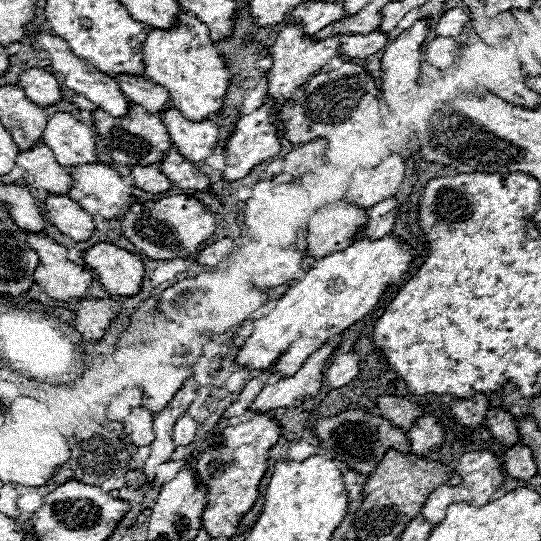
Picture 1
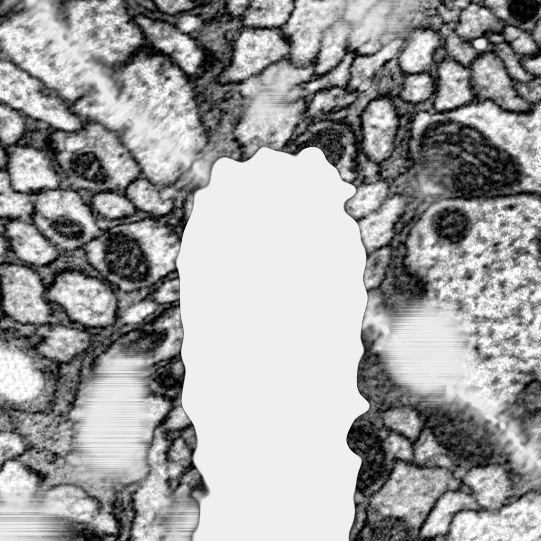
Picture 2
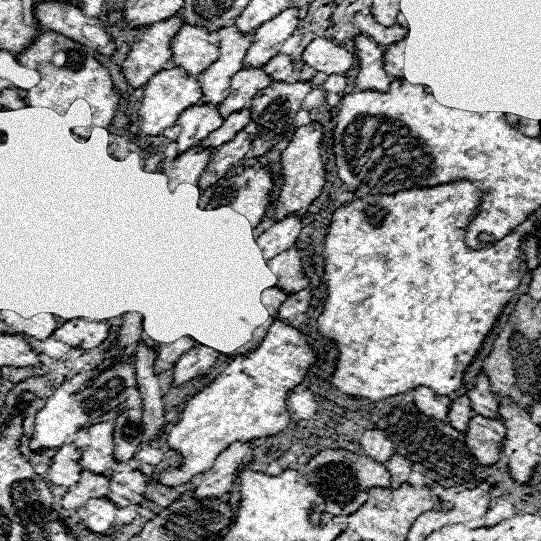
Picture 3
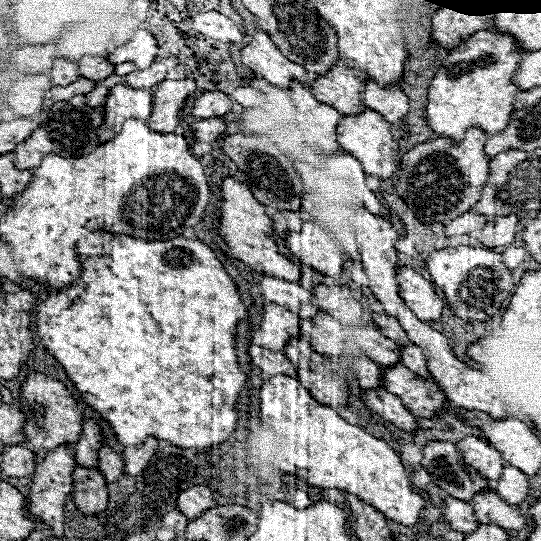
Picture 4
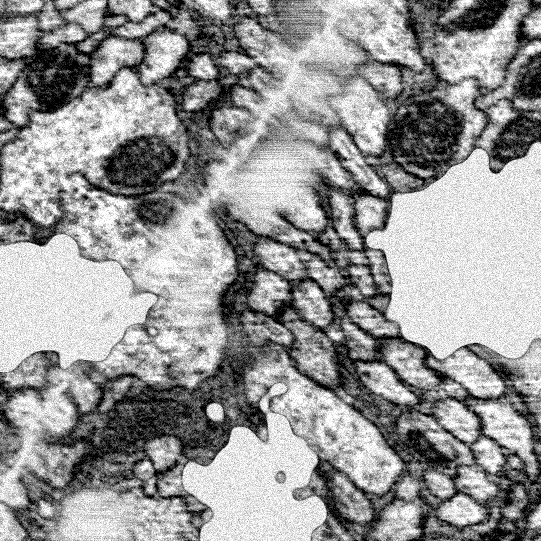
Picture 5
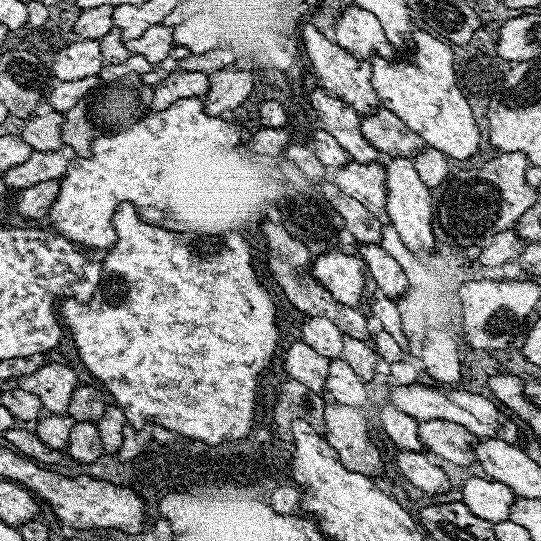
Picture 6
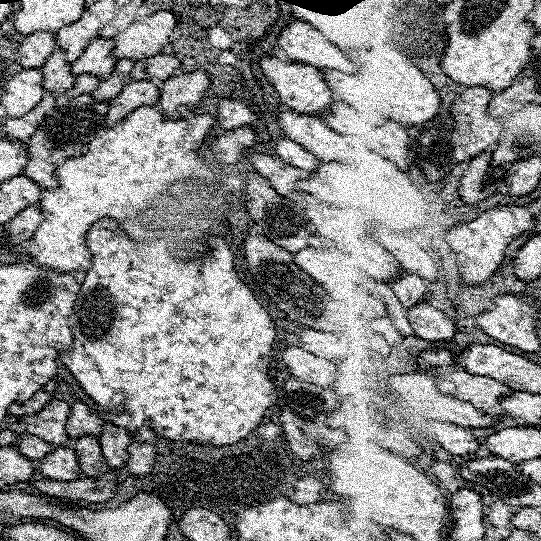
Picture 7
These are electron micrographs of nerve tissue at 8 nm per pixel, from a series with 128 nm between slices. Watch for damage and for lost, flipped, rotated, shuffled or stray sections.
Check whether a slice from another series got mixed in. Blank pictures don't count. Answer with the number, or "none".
none

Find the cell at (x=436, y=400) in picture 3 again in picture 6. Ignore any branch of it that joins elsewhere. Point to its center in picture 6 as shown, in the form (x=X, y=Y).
(x=134, y=442)

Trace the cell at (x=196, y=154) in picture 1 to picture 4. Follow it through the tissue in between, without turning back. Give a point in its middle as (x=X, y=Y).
(x=438, y=181)

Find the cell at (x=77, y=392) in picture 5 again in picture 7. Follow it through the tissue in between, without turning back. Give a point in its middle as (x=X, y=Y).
(x=114, y=441)

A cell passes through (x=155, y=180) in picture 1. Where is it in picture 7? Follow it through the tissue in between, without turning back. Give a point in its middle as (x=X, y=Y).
(x=522, y=177)

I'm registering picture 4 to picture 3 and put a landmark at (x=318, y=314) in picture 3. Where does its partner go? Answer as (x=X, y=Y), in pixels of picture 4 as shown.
(x=230, y=356)

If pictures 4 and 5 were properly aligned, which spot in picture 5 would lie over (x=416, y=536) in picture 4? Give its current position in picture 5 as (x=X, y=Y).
(x=375, y=492)

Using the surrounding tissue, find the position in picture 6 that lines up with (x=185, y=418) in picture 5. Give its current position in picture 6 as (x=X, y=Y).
(x=196, y=472)

